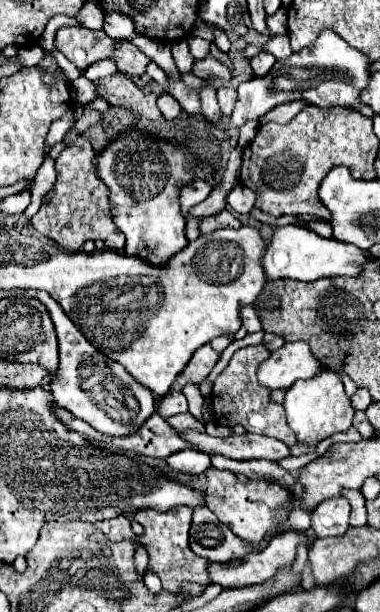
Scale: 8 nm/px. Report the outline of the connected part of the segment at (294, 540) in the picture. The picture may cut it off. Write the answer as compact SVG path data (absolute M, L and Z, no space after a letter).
M283 532L279 536L275 536L269 546L259 552L259 554L247 554L241 560L233 560L233 562L225 562L225 564L209 564L209 578L211 582L223 586L223 588L243 588L243 586L253 586L253 584L263 584L265 580L273 578L277 570L291 566L295 556L297 556L297 546L301 544L303 538L309 538L309 532Z

